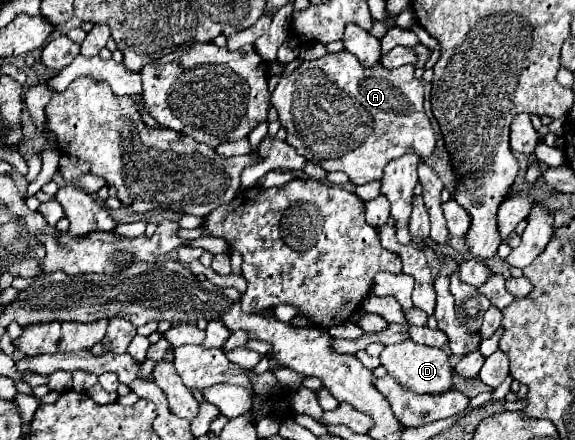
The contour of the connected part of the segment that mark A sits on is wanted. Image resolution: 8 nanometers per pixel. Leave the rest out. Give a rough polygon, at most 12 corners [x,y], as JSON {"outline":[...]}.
{"outline":[[302,61],[286,141],[354,185],[436,137],[414,65]]}

